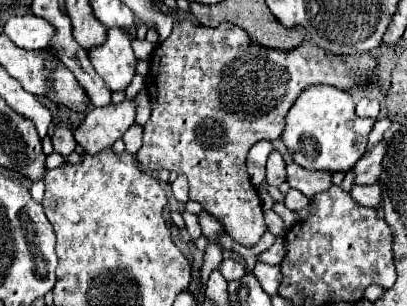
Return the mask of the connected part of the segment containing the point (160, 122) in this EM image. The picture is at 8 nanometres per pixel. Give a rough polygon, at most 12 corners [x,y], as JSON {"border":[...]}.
{"border":[[175,23],[137,161],[189,179],[225,233],[267,231],[245,169],[307,85],[377,77],[369,53]]}

